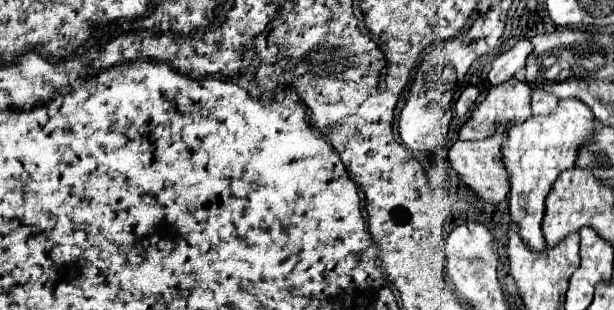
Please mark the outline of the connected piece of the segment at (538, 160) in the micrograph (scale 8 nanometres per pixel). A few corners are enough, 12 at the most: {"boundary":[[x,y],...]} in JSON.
{"boundary":[[561,99],[507,131],[519,235],[535,251],[545,197],[593,139],[595,115]]}

